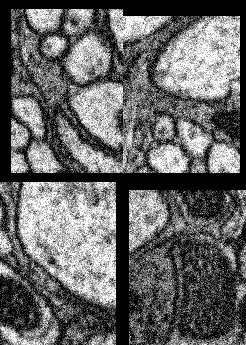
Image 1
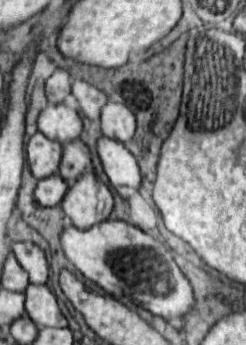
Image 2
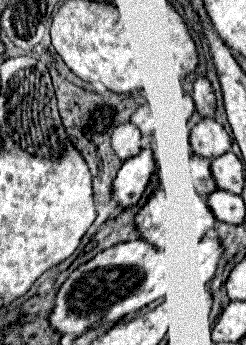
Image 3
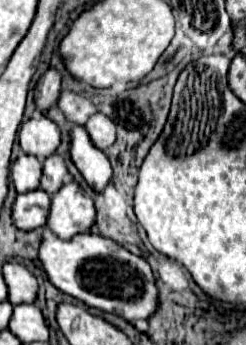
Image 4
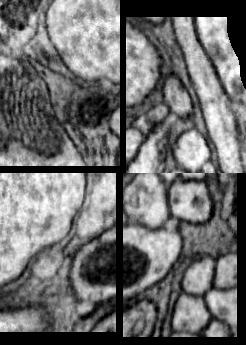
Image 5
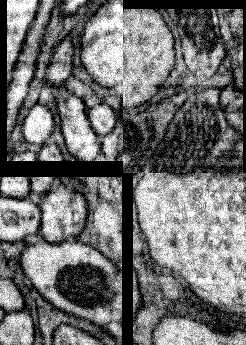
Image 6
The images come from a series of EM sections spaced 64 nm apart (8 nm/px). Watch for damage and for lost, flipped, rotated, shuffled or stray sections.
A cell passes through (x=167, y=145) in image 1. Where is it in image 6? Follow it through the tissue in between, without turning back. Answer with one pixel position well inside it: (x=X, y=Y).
(x=39, y=125)

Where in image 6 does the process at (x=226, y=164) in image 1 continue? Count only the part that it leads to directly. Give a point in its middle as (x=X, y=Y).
(x=102, y=119)

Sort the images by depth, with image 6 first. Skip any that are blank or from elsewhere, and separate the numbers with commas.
6, 5, 4, 3, 2, 1

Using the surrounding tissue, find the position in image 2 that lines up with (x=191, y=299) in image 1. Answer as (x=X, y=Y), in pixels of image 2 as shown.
(x=199, y=91)

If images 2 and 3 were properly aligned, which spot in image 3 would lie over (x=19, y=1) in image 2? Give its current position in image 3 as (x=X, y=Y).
(x=239, y=20)

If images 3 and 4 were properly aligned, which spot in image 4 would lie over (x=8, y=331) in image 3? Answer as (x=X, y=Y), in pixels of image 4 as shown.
(x=212, y=323)

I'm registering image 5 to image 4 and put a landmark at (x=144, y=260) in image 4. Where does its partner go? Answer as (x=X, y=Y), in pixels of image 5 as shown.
(x=74, y=248)

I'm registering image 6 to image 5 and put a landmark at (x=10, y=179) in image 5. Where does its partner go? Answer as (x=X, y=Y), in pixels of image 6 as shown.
(x=213, y=203)

